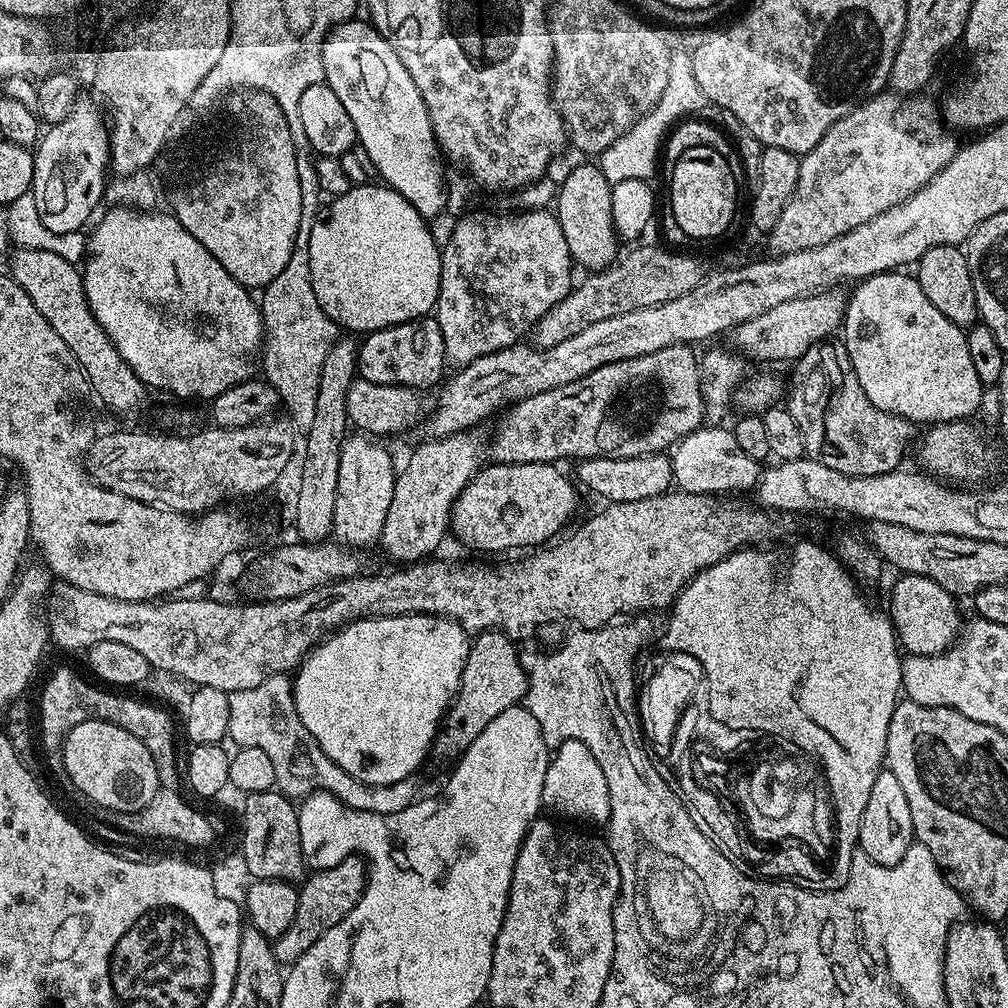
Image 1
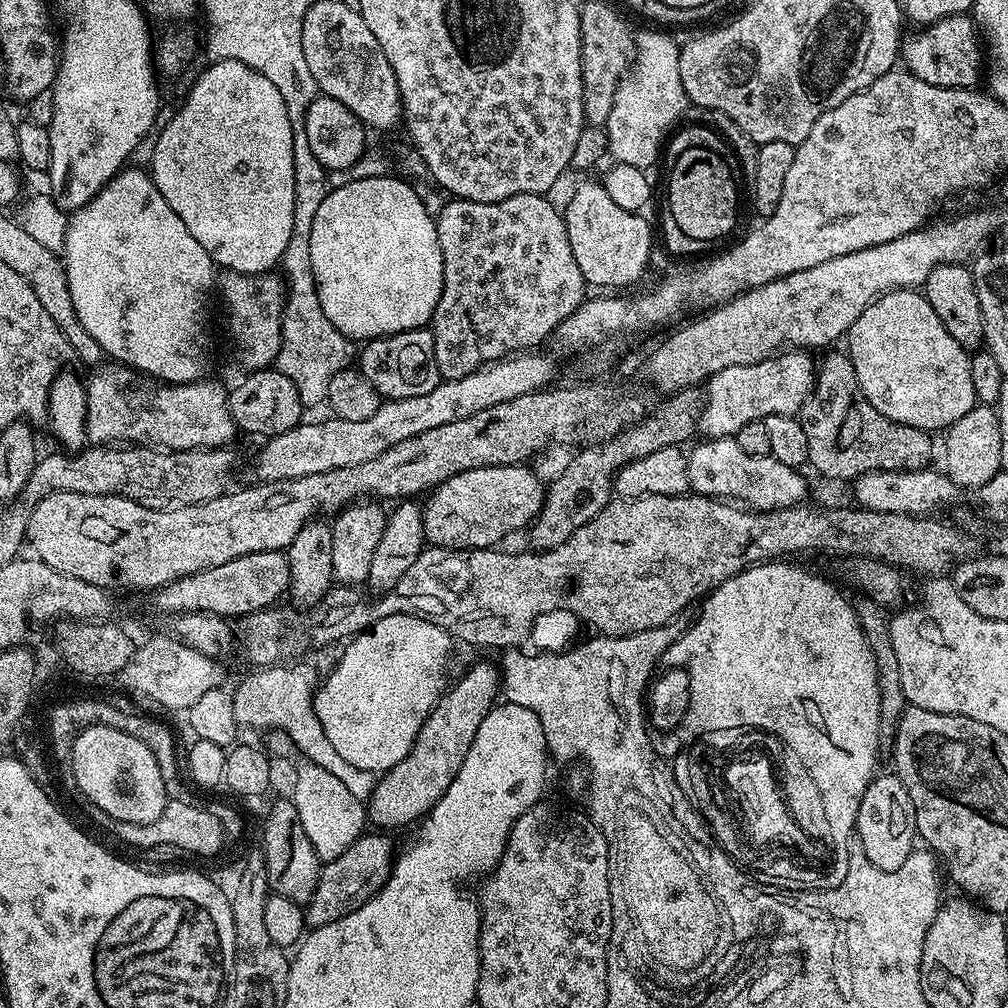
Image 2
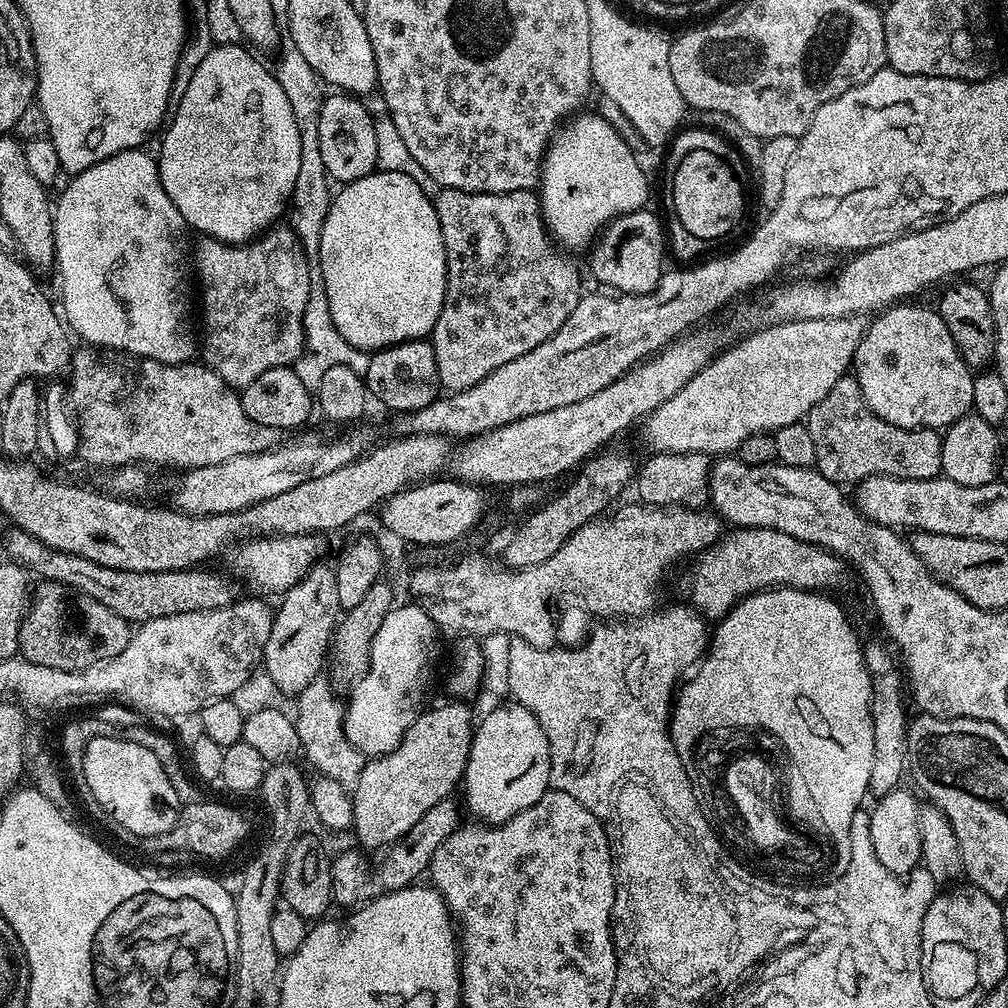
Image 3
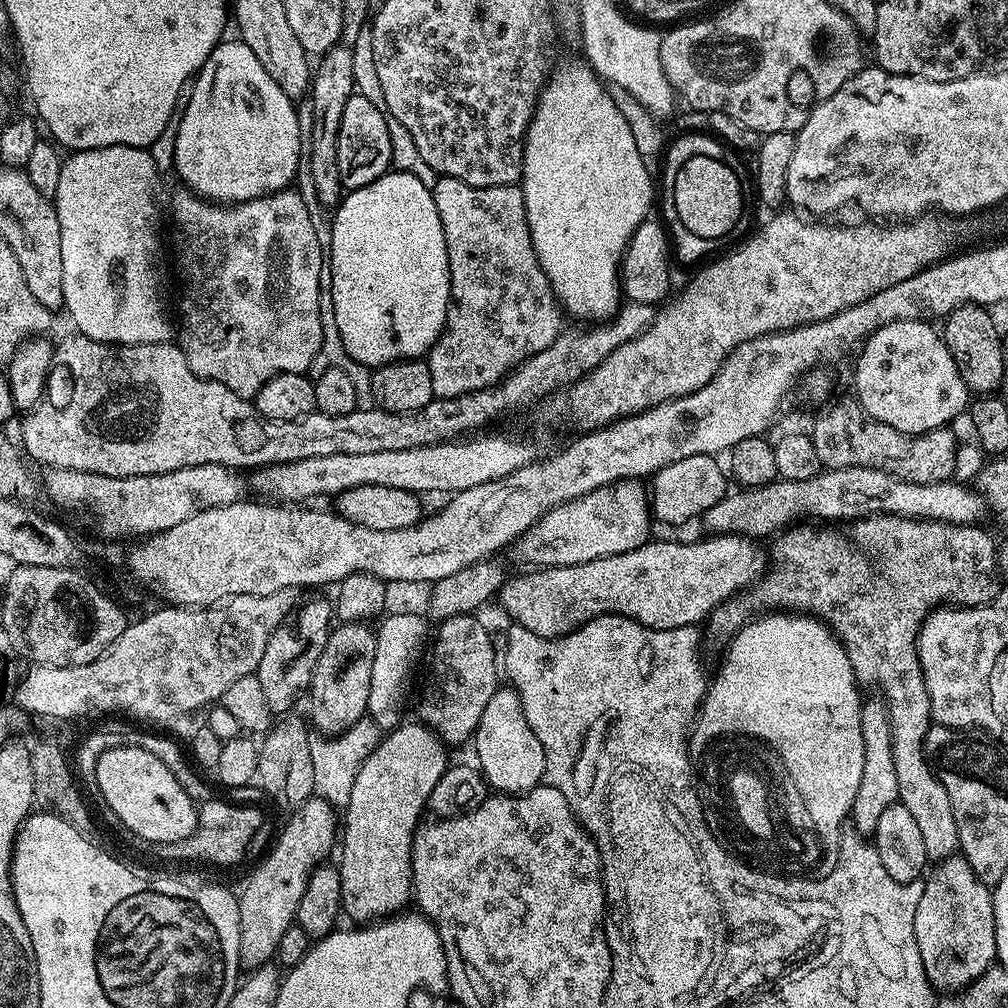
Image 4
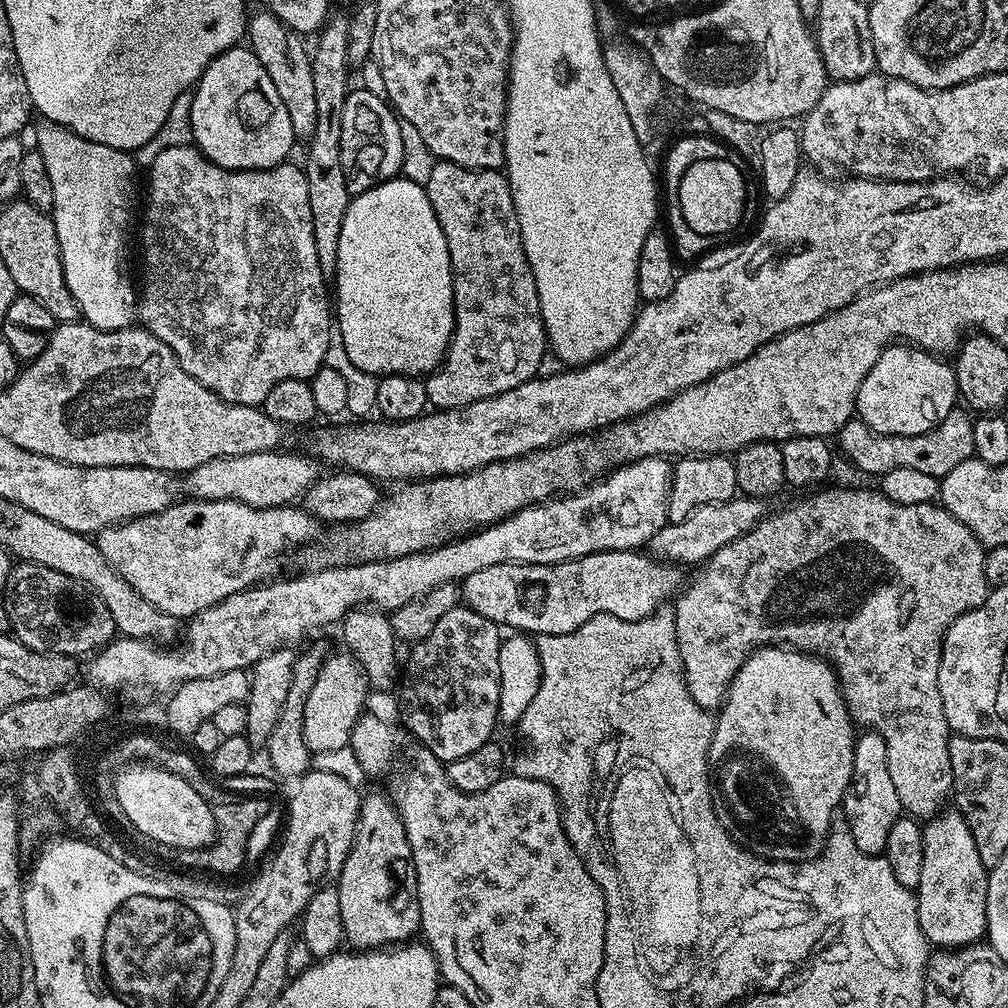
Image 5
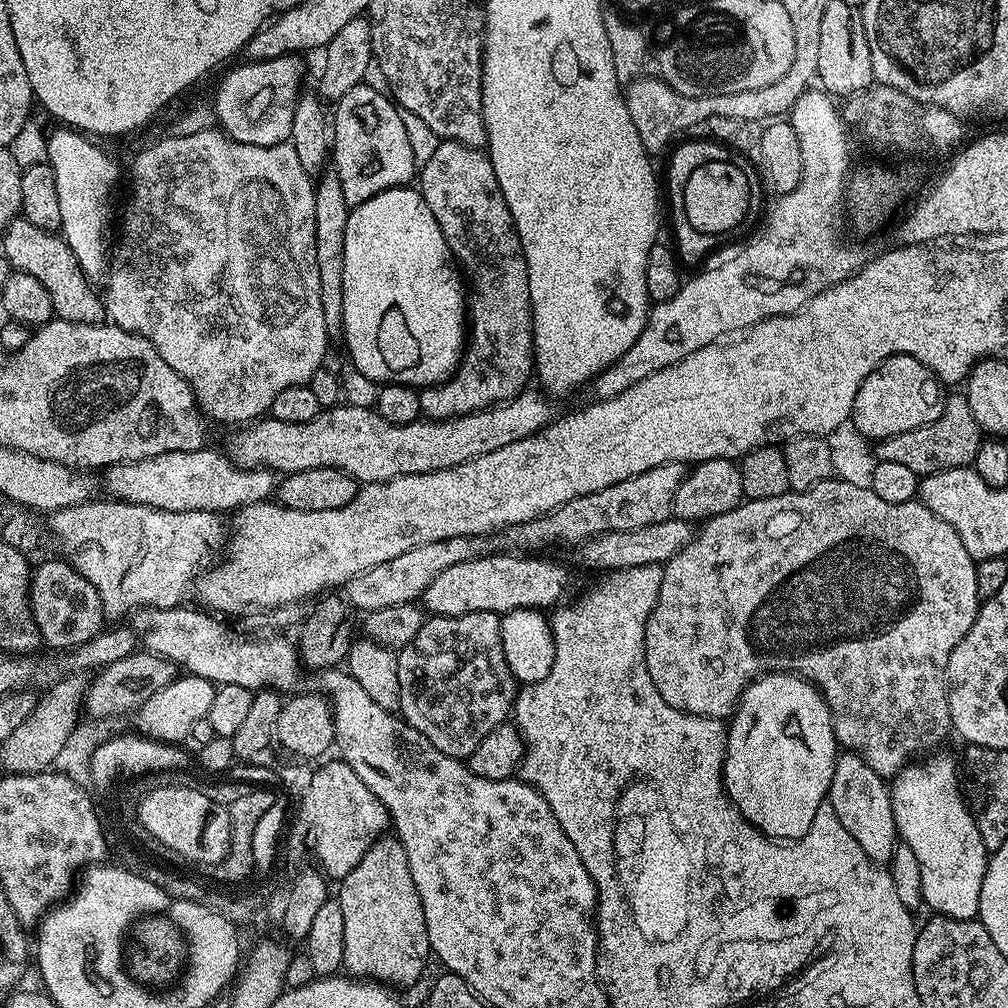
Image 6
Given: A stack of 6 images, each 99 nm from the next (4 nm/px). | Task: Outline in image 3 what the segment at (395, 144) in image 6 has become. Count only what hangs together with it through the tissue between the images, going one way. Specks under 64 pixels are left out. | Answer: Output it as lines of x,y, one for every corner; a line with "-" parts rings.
351,94
325,95
318,118
318,150
322,150
322,162
326,162
329,177
340,180
341,185
377,171
378,141
374,138
372,115
363,99

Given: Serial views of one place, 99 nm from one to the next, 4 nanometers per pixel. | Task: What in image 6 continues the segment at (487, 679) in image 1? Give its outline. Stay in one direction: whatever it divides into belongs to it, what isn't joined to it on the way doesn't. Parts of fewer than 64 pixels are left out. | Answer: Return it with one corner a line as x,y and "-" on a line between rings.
395,835
381,836
370,850
366,850
362,862
358,862
354,870
350,870
350,874
344,877
339,888
338,899
342,906
346,929
343,971
352,978
369,982
387,982
396,990
418,983
424,967
427,966
428,960
430,961
432,947
428,941
426,914
422,914
422,898
414,886
414,878
410,878
406,850

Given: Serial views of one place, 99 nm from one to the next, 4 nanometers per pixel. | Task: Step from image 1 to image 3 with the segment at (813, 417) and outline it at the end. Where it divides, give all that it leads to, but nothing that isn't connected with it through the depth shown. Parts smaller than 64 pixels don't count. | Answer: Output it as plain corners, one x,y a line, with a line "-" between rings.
845,374
838,382
834,382
834,390
808,411
806,423
810,430
810,438
814,438
815,469
827,480
833,480
841,486
856,486
861,480
871,476
896,476
898,479
934,479
942,473
941,433
935,428
899,428
874,414
864,400
862,390
858,386
855,375

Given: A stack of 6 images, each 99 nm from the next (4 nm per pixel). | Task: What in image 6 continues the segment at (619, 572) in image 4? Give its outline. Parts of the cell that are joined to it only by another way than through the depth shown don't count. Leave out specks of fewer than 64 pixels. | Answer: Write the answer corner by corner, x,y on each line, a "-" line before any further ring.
489,554
480,556
476,560
458,562
450,566
450,570
442,570
434,582
424,591
422,604
432,616
465,616
471,612
494,612
503,614
522,610
523,608
534,608
537,610
555,609
561,603
564,591
568,588
568,572
560,564
552,560
539,560
536,554

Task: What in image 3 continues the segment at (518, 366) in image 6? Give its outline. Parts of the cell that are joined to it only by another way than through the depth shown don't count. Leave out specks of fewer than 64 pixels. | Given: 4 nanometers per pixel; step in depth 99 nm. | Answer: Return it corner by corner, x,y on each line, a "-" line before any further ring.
441,188
434,203
446,250
446,294
438,322
430,333
430,343
438,362
441,389
451,394
482,382
498,366
506,366
506,362
514,362
521,354
530,354
534,346
542,346
570,318
582,289
580,272
568,257
571,255
557,247
544,226
540,198
535,191
490,194

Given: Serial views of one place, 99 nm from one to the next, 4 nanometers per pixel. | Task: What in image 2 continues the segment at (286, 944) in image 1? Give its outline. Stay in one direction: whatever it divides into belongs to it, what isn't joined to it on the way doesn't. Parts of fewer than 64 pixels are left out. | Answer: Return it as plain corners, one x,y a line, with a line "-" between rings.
365,834
359,836
350,846
346,846
346,850
335,853
329,860
332,861
329,864
327,861
321,867
318,886
314,890
310,902
306,905
306,924
309,929
321,928
330,922
338,922
338,918
361,908
390,878
394,863
394,851
392,852
390,845
380,844
378,837

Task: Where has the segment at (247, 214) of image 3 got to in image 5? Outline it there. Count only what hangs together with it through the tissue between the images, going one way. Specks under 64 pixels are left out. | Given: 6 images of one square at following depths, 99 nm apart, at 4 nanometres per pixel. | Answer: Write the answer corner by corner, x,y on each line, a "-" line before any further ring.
237,46
218,54
196,81
191,96
192,109
188,112
191,143
218,167
231,172
263,172
291,157
288,155
297,139
294,126
290,126
290,114
286,114
270,74
266,74
251,47

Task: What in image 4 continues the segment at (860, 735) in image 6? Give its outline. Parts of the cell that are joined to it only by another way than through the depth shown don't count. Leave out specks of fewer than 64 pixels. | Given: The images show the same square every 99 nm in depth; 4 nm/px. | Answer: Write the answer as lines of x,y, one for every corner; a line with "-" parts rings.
877,515
866,516
857,519
853,523
852,529
849,530
848,536
844,532
839,532
839,527
824,526
828,528
796,528
798,526
789,527
787,530
781,531
779,535
771,541
770,544
770,567
765,571
764,575
752,585
751,588
736,593
731,596
722,606
718,606
712,615
706,621
706,632
713,636
716,640
727,642
736,635
739,628
743,628
749,620
761,615
767,614
773,610
787,610
797,614
811,614
817,620
823,620
832,633
840,639
848,657
852,663
852,669
856,675
857,681
861,685
877,684
881,688
883,699
886,701
892,718
892,737
894,738
894,766
898,769
898,794
900,795
899,803
906,806
906,810
910,810
910,814
914,814
916,823
922,834
922,839
926,842
926,854
929,861
939,862
947,859
948,856
957,855
960,847
960,839
958,838
958,826
954,822
954,806
950,806
950,794
946,794
946,786
942,786
942,782
937,778
933,765
924,754
924,739
929,728
932,727
934,721
932,719
932,711
930,710
930,694
926,690
926,682
922,674
922,666
920,659
916,653
916,637
920,635
920,627
924,624
924,620
930,612
935,612
941,606
959,606
961,608
978,608
982,604
991,604
997,594
1000,593
1002,581
1000,571
996,565
996,545
997,537
992,537
986,529
980,528
973,524
948,524
946,521
938,520
921,520
912,519
908,516
893,515

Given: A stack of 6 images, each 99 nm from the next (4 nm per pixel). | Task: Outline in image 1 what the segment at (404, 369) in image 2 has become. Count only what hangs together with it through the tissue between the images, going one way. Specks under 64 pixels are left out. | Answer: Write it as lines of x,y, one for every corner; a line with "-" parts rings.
421,318
405,324
395,324
377,332
369,332
363,340
358,348
359,379
386,386
425,390
424,388
430,387
431,384
439,385
445,375
442,330
435,318

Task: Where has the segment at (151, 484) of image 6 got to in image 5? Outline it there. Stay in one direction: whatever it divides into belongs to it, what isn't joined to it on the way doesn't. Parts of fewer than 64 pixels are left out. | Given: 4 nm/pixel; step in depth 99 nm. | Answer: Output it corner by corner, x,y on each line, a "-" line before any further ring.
284,451
242,454
204,462
183,477
183,491
185,488
189,497
198,500
233,500
255,508
295,505
303,497
305,490
320,479
322,468
311,455
295,456
292,452

